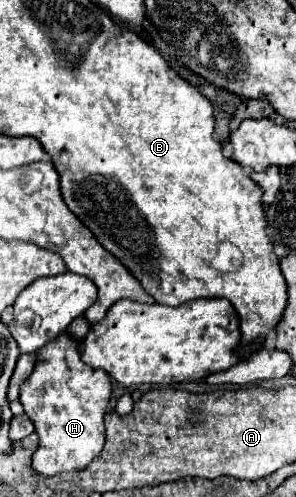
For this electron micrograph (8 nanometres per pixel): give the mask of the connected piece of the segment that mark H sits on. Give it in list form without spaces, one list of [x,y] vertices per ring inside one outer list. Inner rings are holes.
[[[66,332],[60,334],[54,342],[46,342],[36,352],[36,364],[32,374],[20,386],[20,402],[24,414],[32,420],[34,432],[38,434],[38,448],[32,456],[32,466],[38,474],[54,476],[58,472],[82,470],[86,468],[104,446],[104,414],[110,408],[110,378],[102,370],[94,370],[80,360],[80,342],[72,340]]]

